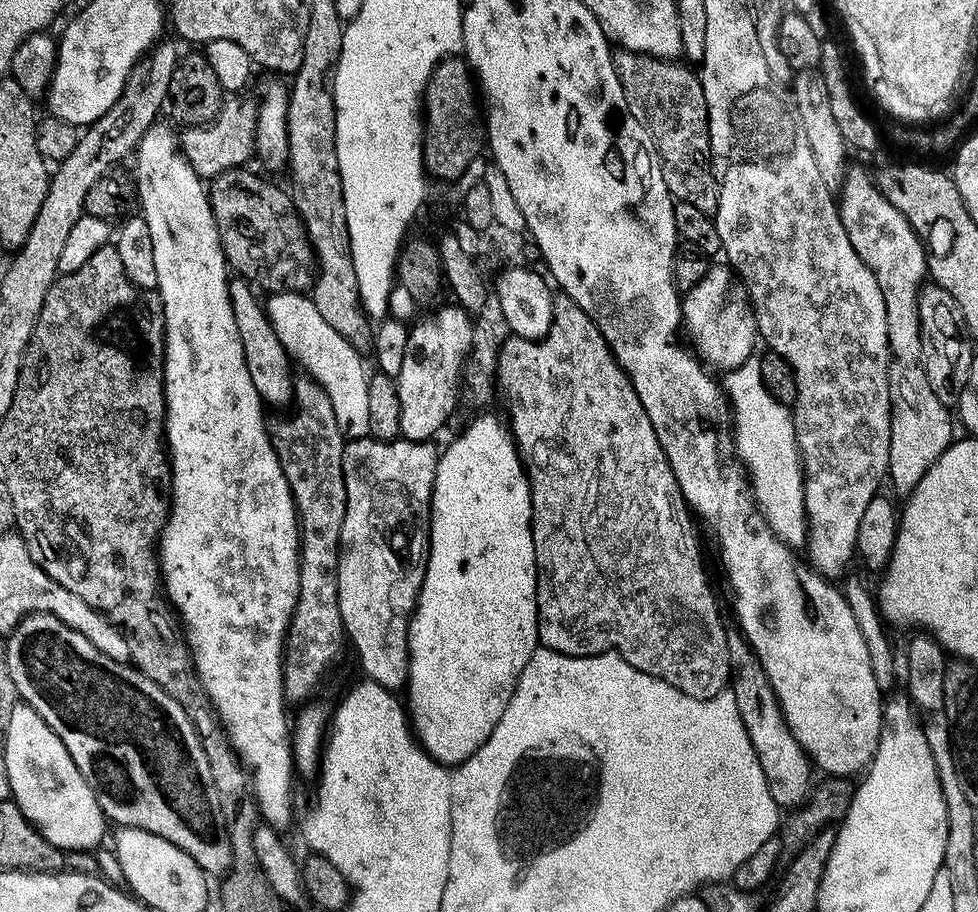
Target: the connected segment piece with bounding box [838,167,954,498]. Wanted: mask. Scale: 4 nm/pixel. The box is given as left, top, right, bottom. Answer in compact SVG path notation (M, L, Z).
M849 167L844 173L844 184L840 187L838 193L838 207L840 209L840 221L842 226L846 230L846 234L850 238L850 242L854 246L856 253L868 263L868 269L876 275L878 282L880 283L880 289L882 290L882 298L886 302L886 314L882 318L883 323L886 325L886 336L888 332L888 348L892 351L892 361L887 361L886 364L886 379L888 382L888 389L890 390L890 398L892 399L892 421L890 422L890 462L888 463L888 475L887 479L892 480L892 488L897 492L901 498L907 498L912 495L912 491L918 486L918 482L922 482L922 478L926 474L926 470L930 470L930 466L934 466L934 462L938 457L943 454L948 445L953 443L954 436L952 436L952 420L954 424L954 416L948 413L949 405L945 401L939 400L934 394L934 390L930 390L928 385L928 379L924 373L924 365L920 358L920 305L918 303L920 299L920 290L926 280L926 273L928 272L928 257L926 255L926 244L923 239L912 229L910 222L899 210L895 208L887 198L885 198L880 189L876 187L876 181L871 171L867 172L864 168L852 168Z

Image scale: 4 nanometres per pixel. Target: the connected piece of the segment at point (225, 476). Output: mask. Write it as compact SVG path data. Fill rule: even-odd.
M157 122L149 126L146 134L140 143L136 146L134 153L136 160L136 176L134 172L134 187L138 197L138 208L142 213L144 221L150 226L150 239L154 241L154 266L158 269L158 282L156 288L160 298L160 308L164 313L164 366L162 375L164 378L164 434L166 437L166 451L168 459L172 465L172 499L168 509L168 521L164 523L164 531L158 537L158 559L160 561L160 575L162 577L162 592L166 597L167 603L178 613L179 623L182 625L183 635L186 637L188 651L192 658L192 665L196 668L196 676L200 680L200 685L204 687L204 693L208 695L208 701L212 704L217 716L220 718L224 731L228 733L228 741L231 742L232 748L236 751L236 757L240 759L240 763L244 765L250 777L250 792L253 792L255 803L258 805L259 815L262 817L263 823L268 824L271 828L284 830L284 827L292 820L292 776L294 777L294 765L292 763L292 738L290 735L290 712L284 709L286 707L286 699L284 697L284 653L285 645L288 638L288 631L291 626L292 616L295 613L296 603L299 601L299 576L300 576L300 548L301 548L301 531L300 517L296 515L296 500L292 496L292 491L288 485L288 479L284 473L284 467L280 464L280 459L276 453L276 447L272 444L269 425L264 425L264 408L265 401L261 400L258 390L254 386L254 382L250 378L250 370L246 366L246 354L242 350L242 338L238 334L238 322L234 318L234 310L232 309L232 299L230 298L230 265L224 256L224 247L220 241L220 231L216 225L216 219L212 217L212 201L210 199L209 189L206 187L205 181L192 169L190 162L180 151L180 138L177 129L172 129L170 125Z

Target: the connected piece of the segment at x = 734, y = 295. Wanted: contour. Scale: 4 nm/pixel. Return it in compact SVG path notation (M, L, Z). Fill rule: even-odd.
M709 267L706 275L693 288L683 293L682 320L686 325L686 332L688 328L693 342L696 343L695 351L713 369L731 370L744 364L753 355L752 347L758 344L758 333L756 317L747 295L739 287L732 288L734 273L731 267L723 267Z

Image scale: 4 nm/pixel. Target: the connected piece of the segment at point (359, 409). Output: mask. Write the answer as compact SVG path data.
M300 292L271 293L264 309L272 329L278 334L291 361L300 362L301 368L311 379L323 386L334 409L335 421L344 438L361 440L369 437L370 418L366 416L367 373L359 349L342 336L319 313L311 295Z

